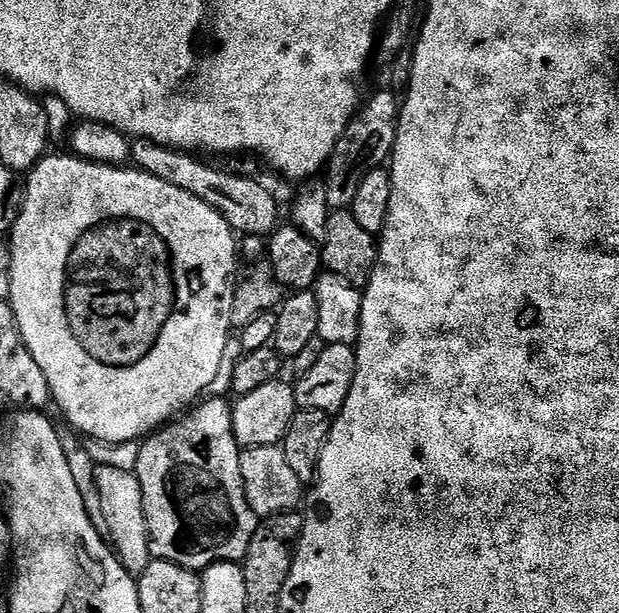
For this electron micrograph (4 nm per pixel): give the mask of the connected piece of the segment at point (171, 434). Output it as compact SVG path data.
M201 399L191 410L185 411L179 418L147 437L140 445L135 470L142 486L152 559L169 560L193 570L209 568L211 564L218 564L222 560L243 561L258 523L258 517L248 505L242 482L242 449L234 438L232 404L229 401L208 399Z

